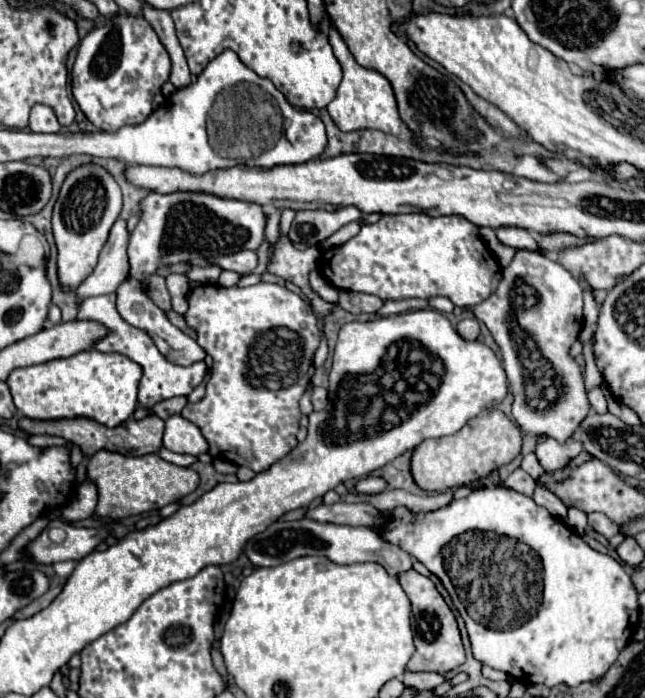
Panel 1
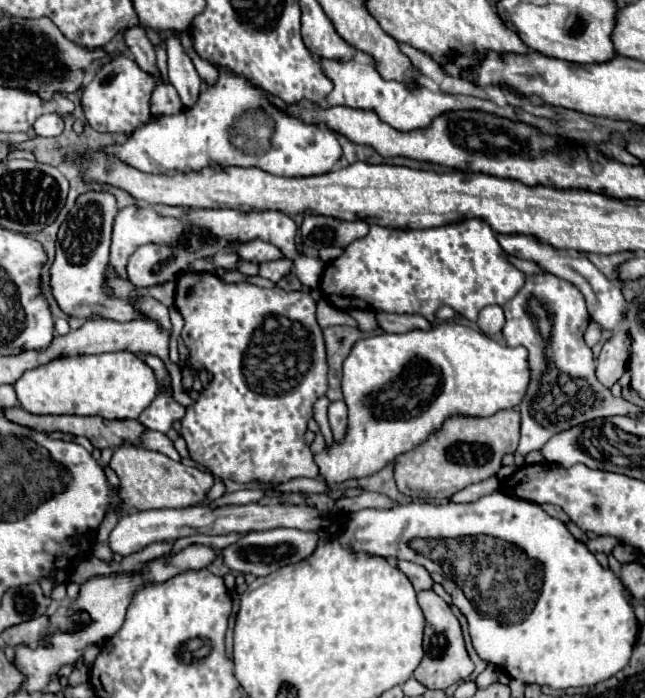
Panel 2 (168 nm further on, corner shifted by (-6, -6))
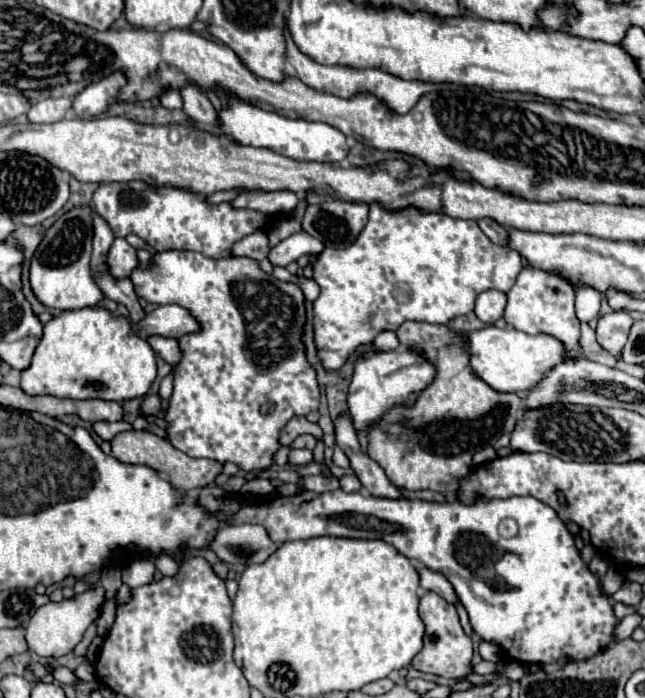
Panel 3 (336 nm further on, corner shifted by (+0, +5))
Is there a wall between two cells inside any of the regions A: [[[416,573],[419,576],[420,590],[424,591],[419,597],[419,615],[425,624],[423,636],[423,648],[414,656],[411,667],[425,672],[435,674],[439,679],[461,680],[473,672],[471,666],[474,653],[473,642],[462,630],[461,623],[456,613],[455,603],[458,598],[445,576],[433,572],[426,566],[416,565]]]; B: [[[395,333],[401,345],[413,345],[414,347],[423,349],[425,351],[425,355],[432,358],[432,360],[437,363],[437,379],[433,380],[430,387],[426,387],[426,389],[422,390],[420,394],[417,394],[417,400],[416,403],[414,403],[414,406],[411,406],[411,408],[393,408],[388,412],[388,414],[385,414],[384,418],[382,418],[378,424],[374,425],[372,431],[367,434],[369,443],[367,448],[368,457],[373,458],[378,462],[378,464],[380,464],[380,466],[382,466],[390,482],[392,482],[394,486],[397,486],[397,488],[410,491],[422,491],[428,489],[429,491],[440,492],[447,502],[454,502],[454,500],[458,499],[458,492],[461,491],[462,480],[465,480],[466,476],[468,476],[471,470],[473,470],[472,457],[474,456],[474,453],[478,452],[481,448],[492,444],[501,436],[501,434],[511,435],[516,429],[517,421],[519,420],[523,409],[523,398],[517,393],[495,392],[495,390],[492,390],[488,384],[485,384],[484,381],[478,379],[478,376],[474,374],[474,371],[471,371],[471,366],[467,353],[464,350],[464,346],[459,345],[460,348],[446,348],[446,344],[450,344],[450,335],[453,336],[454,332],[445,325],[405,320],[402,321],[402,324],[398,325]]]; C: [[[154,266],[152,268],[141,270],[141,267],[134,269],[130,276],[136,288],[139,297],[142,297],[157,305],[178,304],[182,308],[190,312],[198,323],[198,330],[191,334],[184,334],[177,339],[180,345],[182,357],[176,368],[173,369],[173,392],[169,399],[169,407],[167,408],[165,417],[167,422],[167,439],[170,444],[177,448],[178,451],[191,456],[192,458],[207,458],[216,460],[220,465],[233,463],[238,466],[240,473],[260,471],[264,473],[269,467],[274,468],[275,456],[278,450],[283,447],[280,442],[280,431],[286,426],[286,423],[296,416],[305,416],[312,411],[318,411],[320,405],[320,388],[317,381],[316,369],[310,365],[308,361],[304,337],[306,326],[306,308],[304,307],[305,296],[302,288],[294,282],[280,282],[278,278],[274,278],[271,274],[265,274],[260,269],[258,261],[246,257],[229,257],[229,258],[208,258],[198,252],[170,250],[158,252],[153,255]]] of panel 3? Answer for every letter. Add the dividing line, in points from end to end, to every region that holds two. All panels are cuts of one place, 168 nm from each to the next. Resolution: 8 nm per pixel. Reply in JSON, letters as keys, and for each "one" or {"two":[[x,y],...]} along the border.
{"A":{"two":[[424,591],[431,590],[454,604]]},"B":"one","C":"one"}

